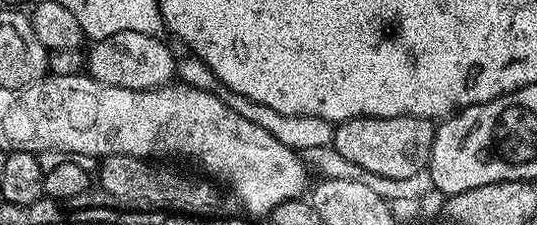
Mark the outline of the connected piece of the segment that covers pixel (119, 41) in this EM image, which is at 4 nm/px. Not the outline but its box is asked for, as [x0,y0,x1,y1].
[85,30,176,90]

